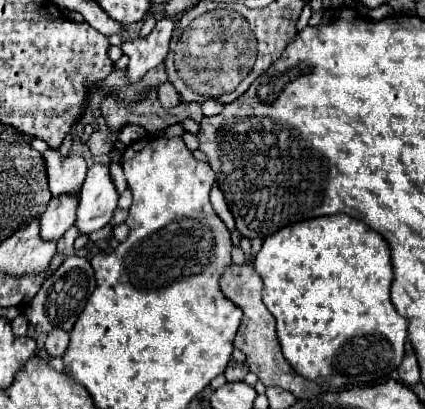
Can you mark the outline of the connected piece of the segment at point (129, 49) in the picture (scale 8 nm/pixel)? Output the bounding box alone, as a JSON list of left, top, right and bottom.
[121,18,175,84]

